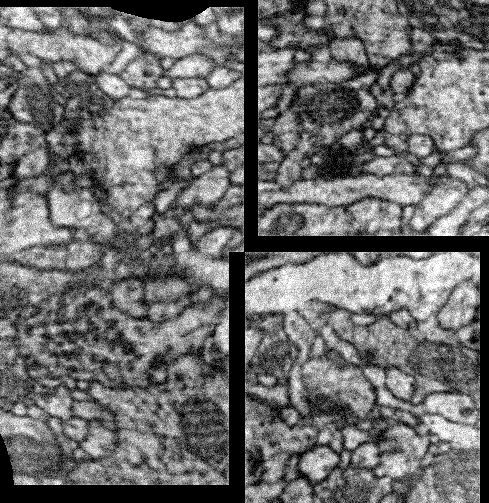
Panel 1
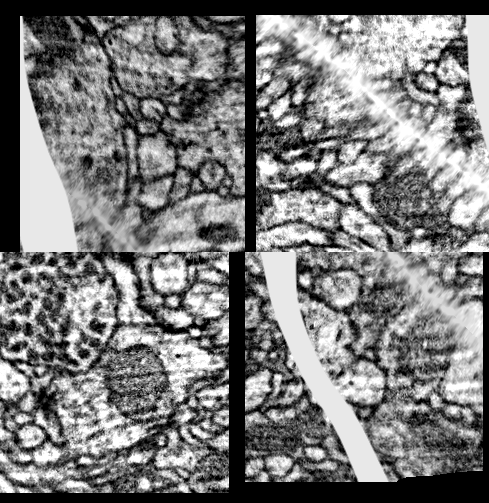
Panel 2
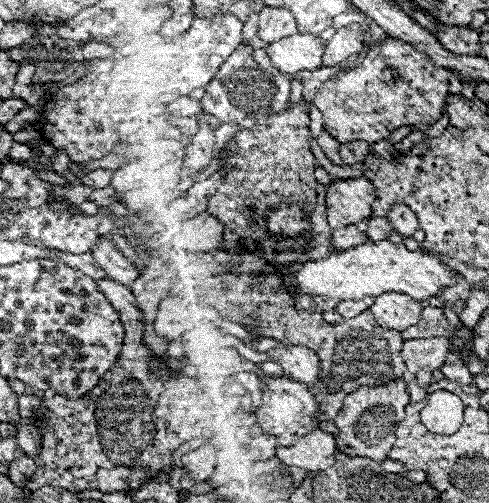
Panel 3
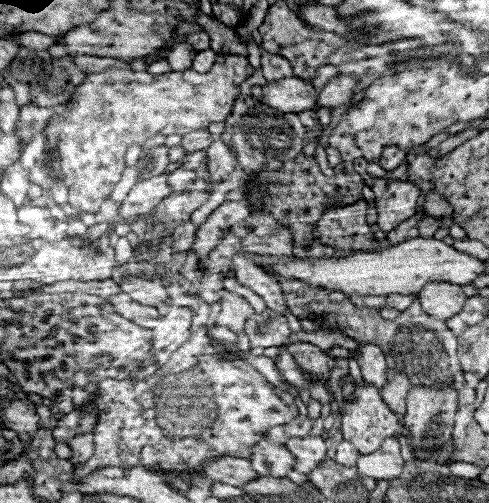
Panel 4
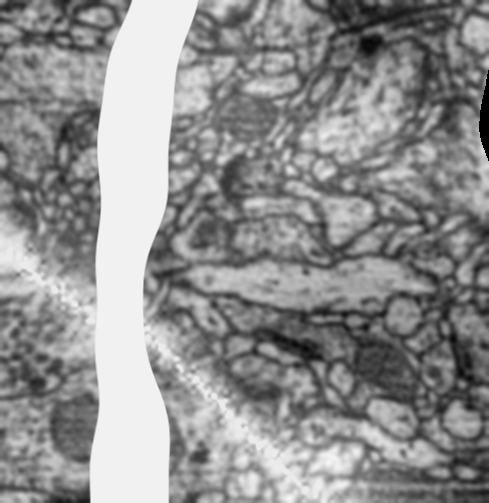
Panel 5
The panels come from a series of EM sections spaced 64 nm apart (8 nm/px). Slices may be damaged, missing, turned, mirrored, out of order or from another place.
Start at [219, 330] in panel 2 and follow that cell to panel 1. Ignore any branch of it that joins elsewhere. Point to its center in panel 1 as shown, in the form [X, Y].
[330, 388]

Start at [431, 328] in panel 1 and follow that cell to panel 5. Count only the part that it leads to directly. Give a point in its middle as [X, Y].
[382, 365]

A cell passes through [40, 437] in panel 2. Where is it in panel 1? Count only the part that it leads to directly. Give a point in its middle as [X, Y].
[75, 429]

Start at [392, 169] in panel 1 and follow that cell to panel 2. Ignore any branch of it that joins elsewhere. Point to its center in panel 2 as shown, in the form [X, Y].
[157, 155]

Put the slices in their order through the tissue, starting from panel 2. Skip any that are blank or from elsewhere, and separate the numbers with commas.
2, 3, 4, 5, 1

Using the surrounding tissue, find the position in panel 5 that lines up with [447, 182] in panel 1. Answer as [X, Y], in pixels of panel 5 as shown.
[355, 204]

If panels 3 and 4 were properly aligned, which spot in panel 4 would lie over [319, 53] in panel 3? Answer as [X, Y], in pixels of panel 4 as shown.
[319, 92]

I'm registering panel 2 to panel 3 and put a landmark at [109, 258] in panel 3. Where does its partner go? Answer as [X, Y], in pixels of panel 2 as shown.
[364, 230]

